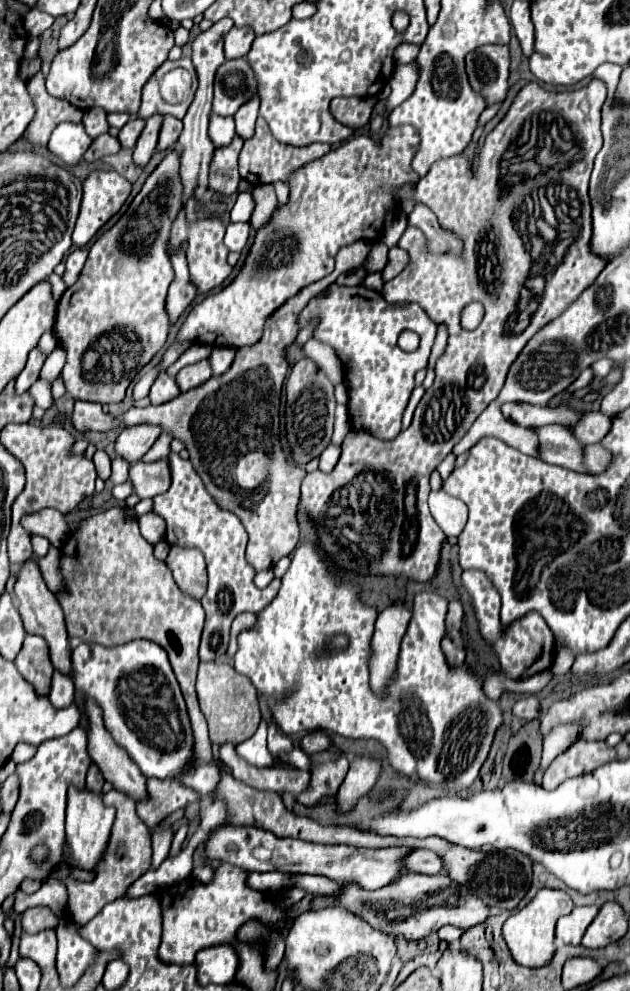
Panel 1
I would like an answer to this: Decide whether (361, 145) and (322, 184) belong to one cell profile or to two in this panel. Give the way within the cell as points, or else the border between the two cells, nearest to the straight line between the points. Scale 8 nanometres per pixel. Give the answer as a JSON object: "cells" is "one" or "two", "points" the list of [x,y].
{"cells":"one","points":[[338,163],[329,182]]}

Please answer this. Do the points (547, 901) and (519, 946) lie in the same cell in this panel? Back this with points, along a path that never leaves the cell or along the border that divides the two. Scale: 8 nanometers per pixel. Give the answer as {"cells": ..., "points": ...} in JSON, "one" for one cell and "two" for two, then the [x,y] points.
{"cells":"one","points":[[527,936]]}

